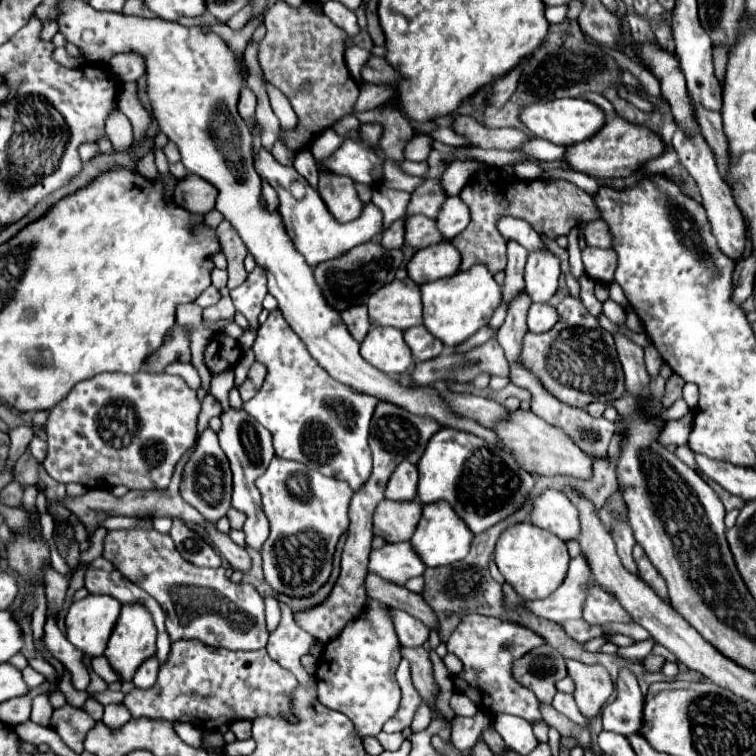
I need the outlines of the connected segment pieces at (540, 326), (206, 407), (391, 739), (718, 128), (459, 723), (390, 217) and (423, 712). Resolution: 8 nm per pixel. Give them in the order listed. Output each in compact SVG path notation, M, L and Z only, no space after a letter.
M531 304L527 326L531 332L547 332L557 322L557 310L551 304Z
M207 394L205 400L203 400L201 414L199 414L199 432L201 432L201 428L207 428L209 420L213 416L221 416L221 404L219 404L219 400L213 394Z
M381 732L381 734L377 734L377 738L379 738L379 742L383 744L383 748L385 748L385 750L397 750L397 748L401 746L401 742L405 740L403 732L395 732L395 734Z
M695 104L695 120L699 124L699 132L703 134L707 144L711 144L711 150L717 156L719 172L723 176L723 172L727 170L727 138L723 134L723 126L721 126L721 112L711 112L711 110Z
M477 710L477 714L471 716L471 718L455 716L451 724L453 724L453 732L451 732L453 746L461 754L467 754L467 752L473 750L475 742L481 740L481 732L491 726L491 718L485 712Z
M379 186L373 192L373 204L377 204L381 208L381 212L383 212L385 228L389 224L393 224L395 220L405 216L409 200L411 200L411 194L399 192L399 190L391 190L387 186Z
M423 702L421 708L419 708L419 712L417 712L417 716L415 716L415 720L413 720L413 724L411 724L411 732L415 734L415 732L419 732L419 730L425 730L425 728L429 726L429 722L431 722L431 710L429 710L429 706Z

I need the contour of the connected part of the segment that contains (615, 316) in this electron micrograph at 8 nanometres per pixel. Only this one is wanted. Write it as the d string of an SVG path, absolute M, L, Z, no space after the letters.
M611 299L604 302L603 312L615 324L624 324L626 321L626 312L623 307L617 305Z

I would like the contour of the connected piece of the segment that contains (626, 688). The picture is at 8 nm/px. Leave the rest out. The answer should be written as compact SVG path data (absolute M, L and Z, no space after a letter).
M621 668L617 692L615 702L603 708L603 730L629 736L639 731L639 720L643 720L643 694L631 670Z

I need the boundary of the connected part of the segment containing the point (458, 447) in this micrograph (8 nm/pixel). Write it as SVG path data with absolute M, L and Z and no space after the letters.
M441 428L429 440L417 468L417 498L423 504L447 500L473 534L481 534L509 518L523 506L529 492L535 488L535 478L523 470L511 454L467 432L455 432L453 428Z

